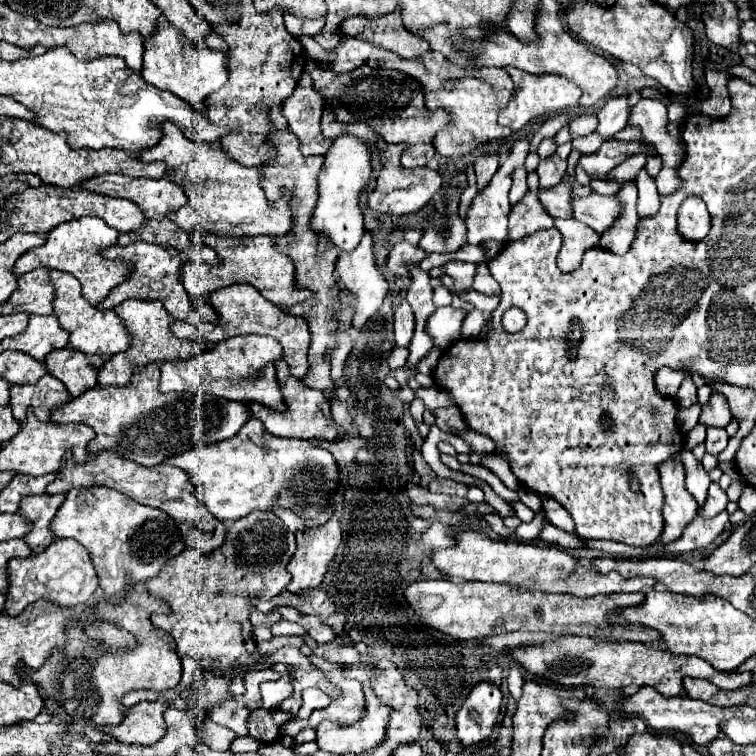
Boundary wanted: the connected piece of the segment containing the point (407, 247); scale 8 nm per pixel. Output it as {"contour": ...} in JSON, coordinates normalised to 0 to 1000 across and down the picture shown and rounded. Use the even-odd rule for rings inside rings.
{"contour":[[[532,317],[519,328],[516,341],[513,341],[513,354],[524,357],[529,352],[545,352],[545,349],[553,352],[558,341],[563,341],[563,333],[556,333],[556,325],[548,325],[548,323]]]}

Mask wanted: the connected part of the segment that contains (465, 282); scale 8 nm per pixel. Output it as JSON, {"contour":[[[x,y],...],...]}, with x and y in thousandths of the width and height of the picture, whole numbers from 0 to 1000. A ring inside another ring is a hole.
{"contour":[[[598,344],[585,352],[585,360],[601,370],[601,386],[611,389],[614,384],[624,381],[624,370],[630,365],[630,349]]]}

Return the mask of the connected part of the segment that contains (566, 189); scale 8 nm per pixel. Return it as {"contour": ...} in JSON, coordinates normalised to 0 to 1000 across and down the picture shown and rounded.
{"contour":[[[757,198],[751,206],[751,235],[743,243],[735,243],[725,251],[714,249],[714,267],[722,275],[722,280],[733,288],[759,288],[757,286],[757,246],[762,241],[762,220],[765,220],[767,201]]]}

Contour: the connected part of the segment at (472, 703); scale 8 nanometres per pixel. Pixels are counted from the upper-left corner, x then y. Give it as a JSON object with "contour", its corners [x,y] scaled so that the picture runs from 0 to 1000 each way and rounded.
{"contour":[[[635,902],[624,910],[611,937],[603,942],[603,974],[614,987],[643,979],[656,958],[664,934],[664,915],[651,902]]]}

